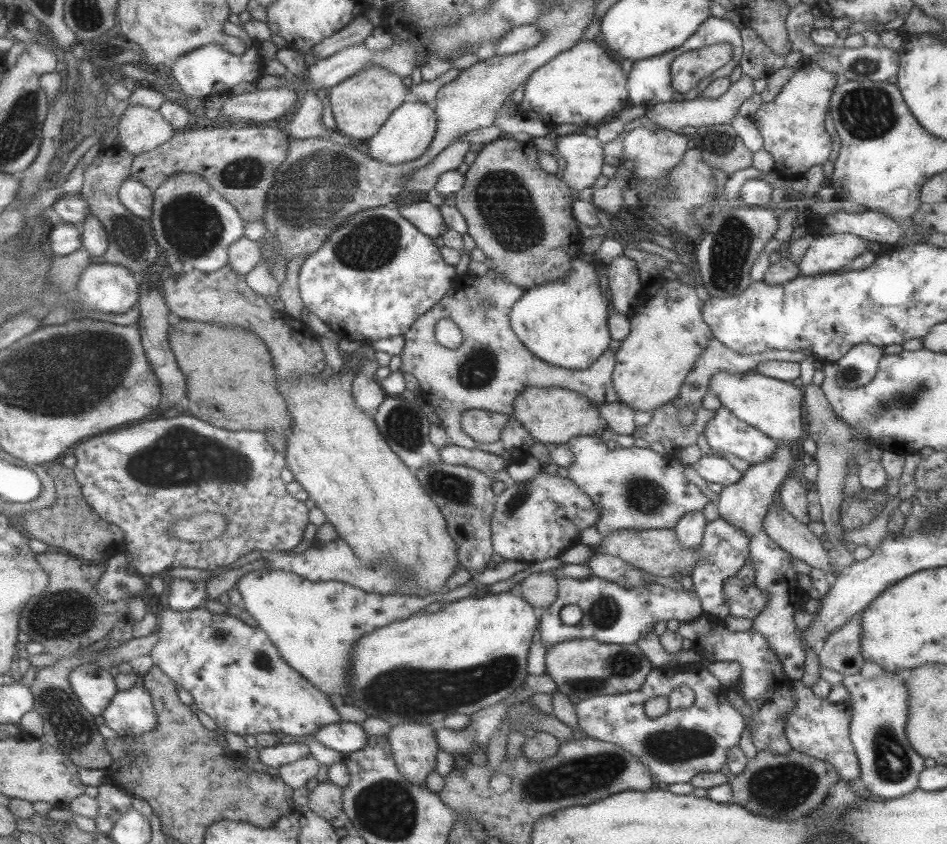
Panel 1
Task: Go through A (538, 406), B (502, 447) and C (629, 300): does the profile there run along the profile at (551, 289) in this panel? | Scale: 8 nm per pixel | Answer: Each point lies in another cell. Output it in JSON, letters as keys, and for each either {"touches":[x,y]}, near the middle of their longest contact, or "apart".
{"A":"apart","B":{"touches":[538,357]},"C":{"touches":[608,300]}}

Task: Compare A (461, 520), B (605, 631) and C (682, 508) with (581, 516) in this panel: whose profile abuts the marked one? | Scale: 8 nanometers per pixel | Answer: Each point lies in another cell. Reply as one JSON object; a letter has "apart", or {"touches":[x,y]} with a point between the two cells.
{"A":{"touches":[489,528]},"B":"apart","C":{"touches":[592,505]}}

